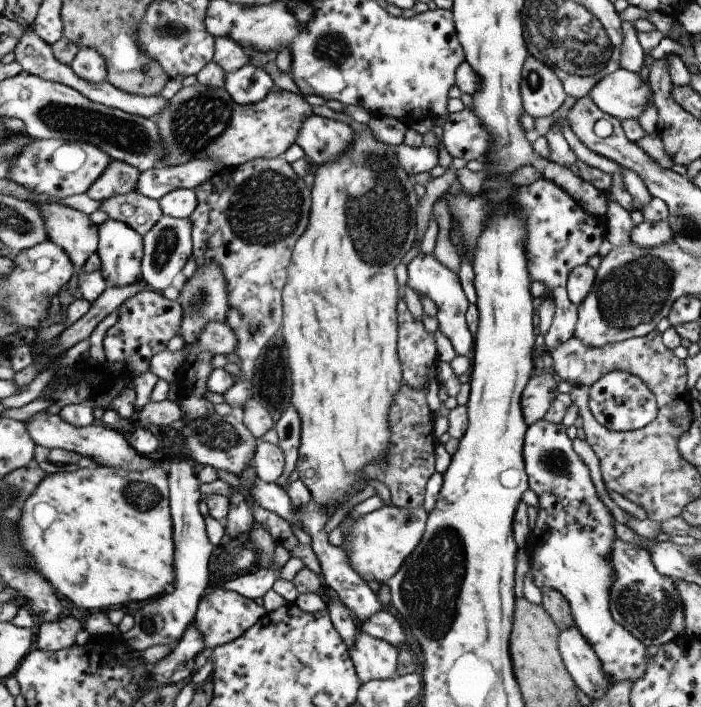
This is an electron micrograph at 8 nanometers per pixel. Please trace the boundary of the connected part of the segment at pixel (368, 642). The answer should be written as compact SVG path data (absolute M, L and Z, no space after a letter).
M360 630L356 640L354 640L354 646L350 646L348 652L354 664L356 675L362 684L366 684L366 682L373 679L393 678L396 675L399 649L386 642L386 640L379 640Z

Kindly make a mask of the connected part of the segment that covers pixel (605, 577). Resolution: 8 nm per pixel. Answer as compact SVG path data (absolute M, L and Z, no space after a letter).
M542 419L528 427L523 442L523 458L529 489L538 495L540 501L537 507L539 517L536 518L536 527L530 534L528 547L532 560L532 574L537 587L551 587L566 598L577 630L588 640L588 644L600 658L602 670L610 684L614 685L624 680L634 683L640 676L644 676L651 657L646 652L646 646L617 624L609 610L609 589L615 579L611 560L611 545L616 538L614 516L598 497L590 470L584 460L574 452L573 442L568 438L566 430L562 423L550 423Z

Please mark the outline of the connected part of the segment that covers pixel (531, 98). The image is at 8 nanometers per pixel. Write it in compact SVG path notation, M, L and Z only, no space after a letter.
M531 55L522 66L520 94L524 111L534 119L552 116L567 96L553 68Z

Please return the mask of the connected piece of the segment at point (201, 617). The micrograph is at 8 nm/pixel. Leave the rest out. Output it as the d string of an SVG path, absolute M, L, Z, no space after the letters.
M213 584L213 587L214 590L203 594L193 623L198 628L198 632L202 634L206 653L237 640L246 630L257 624L264 614L267 614L263 606L258 606L254 600L244 598L235 591L224 589L220 585Z

